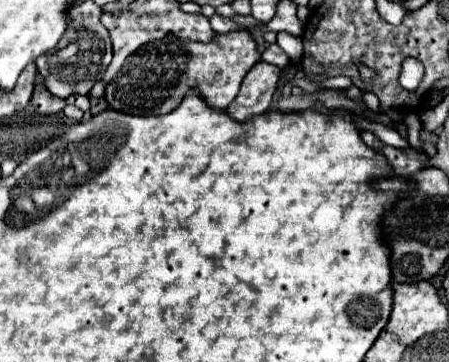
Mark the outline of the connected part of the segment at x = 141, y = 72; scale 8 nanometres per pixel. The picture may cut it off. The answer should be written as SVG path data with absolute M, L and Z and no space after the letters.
M247 28L217 34L213 42L207 44L165 36L161 40L143 44L125 60L113 82L105 86L105 99L110 108L119 112L160 116L173 111L185 94L195 88L207 100L207 104L225 110L235 100L245 74L259 60L261 52L257 50L257 42Z

